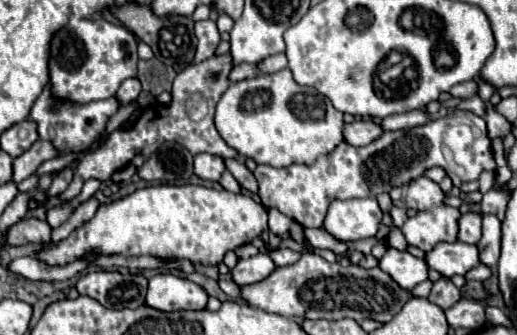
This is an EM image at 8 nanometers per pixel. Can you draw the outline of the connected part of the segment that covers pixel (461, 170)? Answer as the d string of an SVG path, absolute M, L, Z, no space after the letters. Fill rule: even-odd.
M456 109L452 115L430 119L420 127L384 131L378 139L374 139L374 143L364 147L340 143L332 153L320 155L314 165L290 165L282 169L258 165L254 169L254 177L258 181L262 205L276 207L302 227L324 229L324 213L334 199L376 197L380 193L390 193L392 187L410 185L432 167L442 167L456 187L464 181L478 179L482 171L494 171L496 161L484 119L470 111ZM444 147L450 151L450 157L444 157Z

